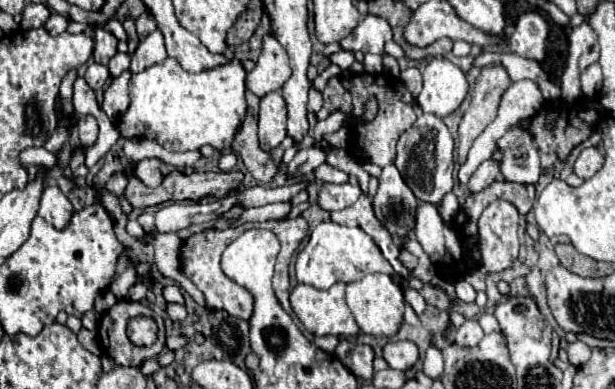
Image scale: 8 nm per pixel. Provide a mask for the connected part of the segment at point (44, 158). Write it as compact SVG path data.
M33 147L33 149L27 149L23 151L23 155L19 155L23 167L31 167L31 165L43 165L43 167L57 167L59 165L59 159L55 153L43 149L43 147Z

